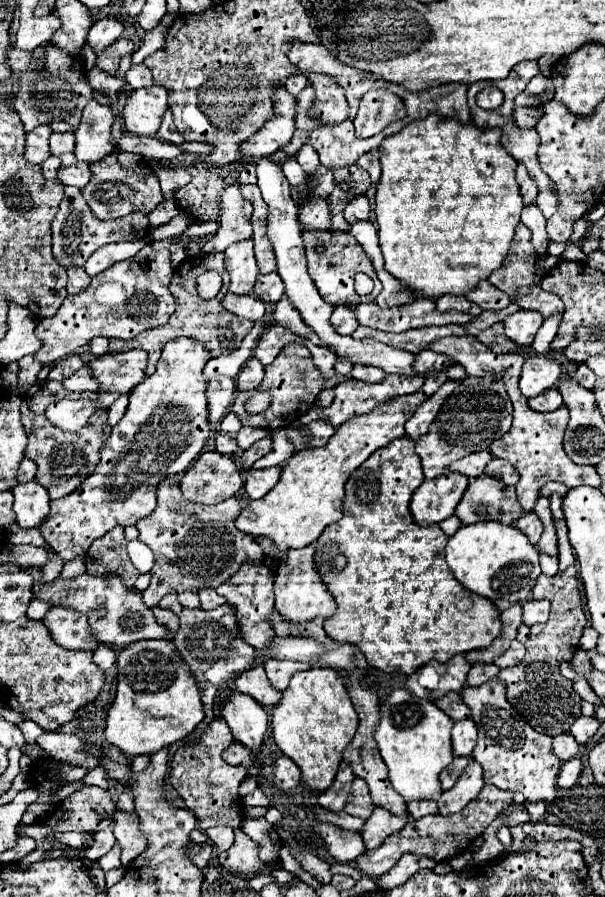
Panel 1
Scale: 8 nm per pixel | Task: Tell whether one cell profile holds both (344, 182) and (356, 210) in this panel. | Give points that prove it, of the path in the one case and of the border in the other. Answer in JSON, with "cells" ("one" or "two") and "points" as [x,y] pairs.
{"cells":"two","points":[[350,226],[350,223],[347,223],[347,220],[344,218],[345,207],[349,204],[349,201],[352,201],[355,197],[366,195]]}

